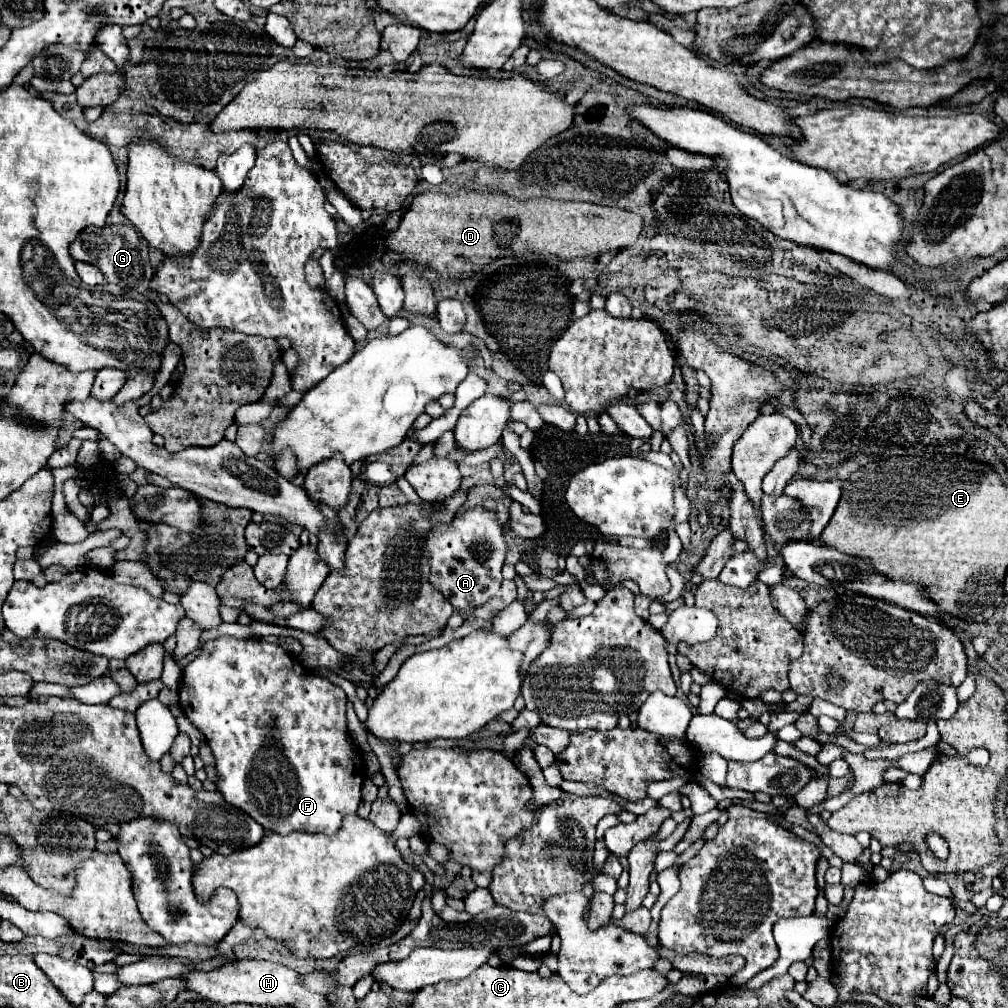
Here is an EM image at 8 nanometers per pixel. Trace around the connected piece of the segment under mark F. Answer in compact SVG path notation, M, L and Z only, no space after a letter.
M223 635L217 639L207 641L201 647L201 653L183 669L183 683L179 689L179 705L189 717L189 721L205 735L207 745L213 751L215 757L215 769L217 769L217 791L225 797L227 803L243 809L249 813L261 827L271 829L273 833L279 835L289 835L293 831L303 831L303 833L325 833L333 835L341 827L341 819L349 813L357 811L357 805L361 803L361 785L363 785L363 755L359 747L351 741L349 731L347 731L347 719L345 719L345 703L347 697L343 689L335 687L327 679L319 677L313 671L307 671L297 659L291 659L289 653L283 651L277 643L269 643L265 639L237 639L231 635Z

